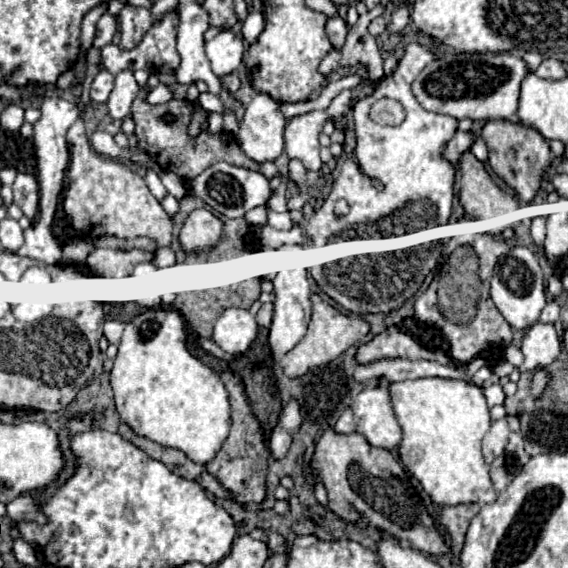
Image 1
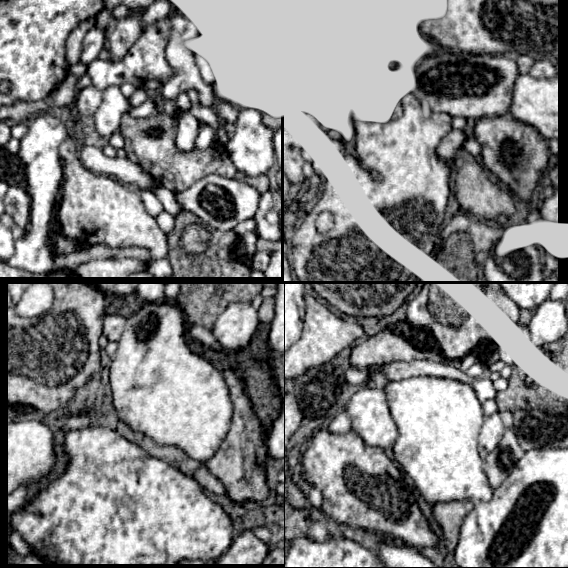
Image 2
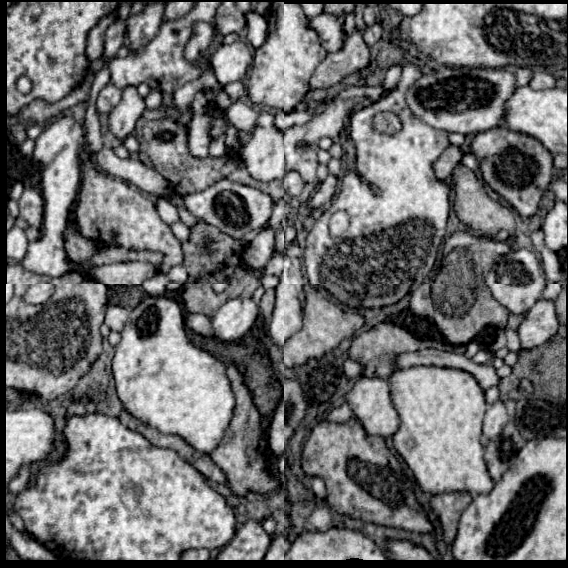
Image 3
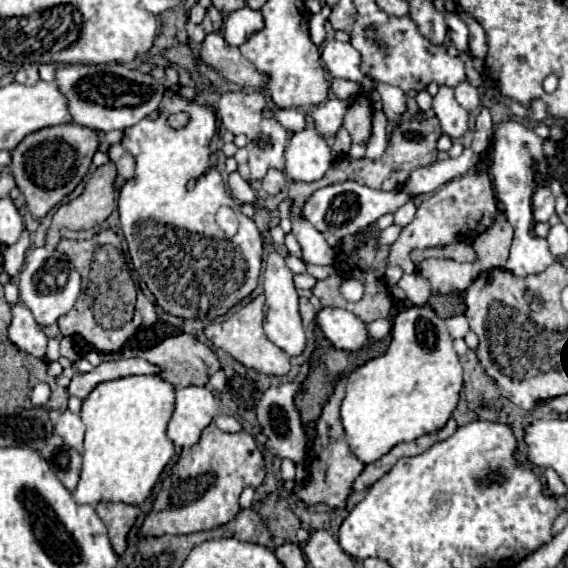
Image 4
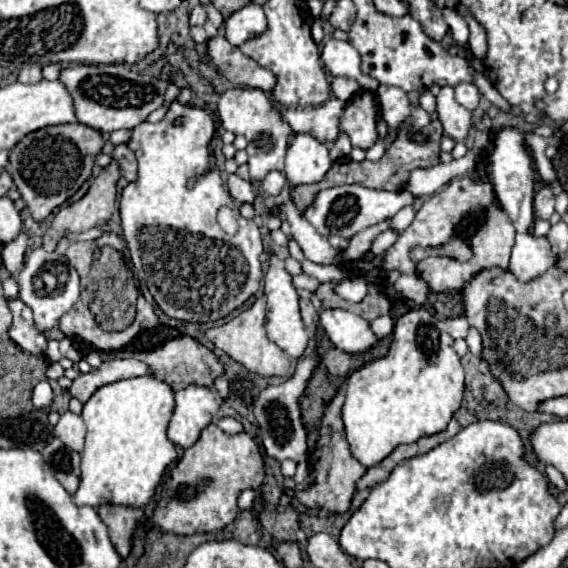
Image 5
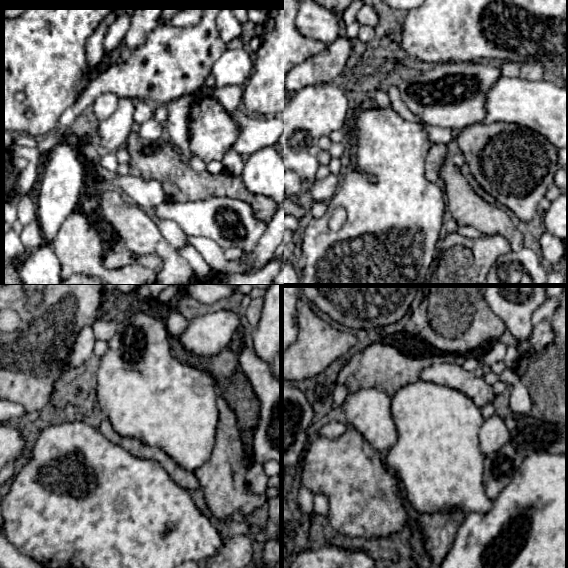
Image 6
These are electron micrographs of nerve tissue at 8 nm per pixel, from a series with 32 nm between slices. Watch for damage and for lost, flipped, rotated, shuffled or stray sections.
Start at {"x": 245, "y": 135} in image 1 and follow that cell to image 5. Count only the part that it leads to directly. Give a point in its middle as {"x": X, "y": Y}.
{"x": 307, "y": 161}

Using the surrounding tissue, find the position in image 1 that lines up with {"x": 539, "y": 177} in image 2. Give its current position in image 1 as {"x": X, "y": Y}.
{"x": 543, "y": 183}

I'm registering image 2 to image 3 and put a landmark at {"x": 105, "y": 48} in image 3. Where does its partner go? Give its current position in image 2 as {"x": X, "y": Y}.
{"x": 85, "y": 50}

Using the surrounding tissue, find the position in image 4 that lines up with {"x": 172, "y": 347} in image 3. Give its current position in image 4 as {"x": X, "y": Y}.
{"x": 400, "y": 355}

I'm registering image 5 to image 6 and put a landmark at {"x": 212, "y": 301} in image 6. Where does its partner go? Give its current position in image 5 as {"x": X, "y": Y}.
{"x": 349, "y": 300}

